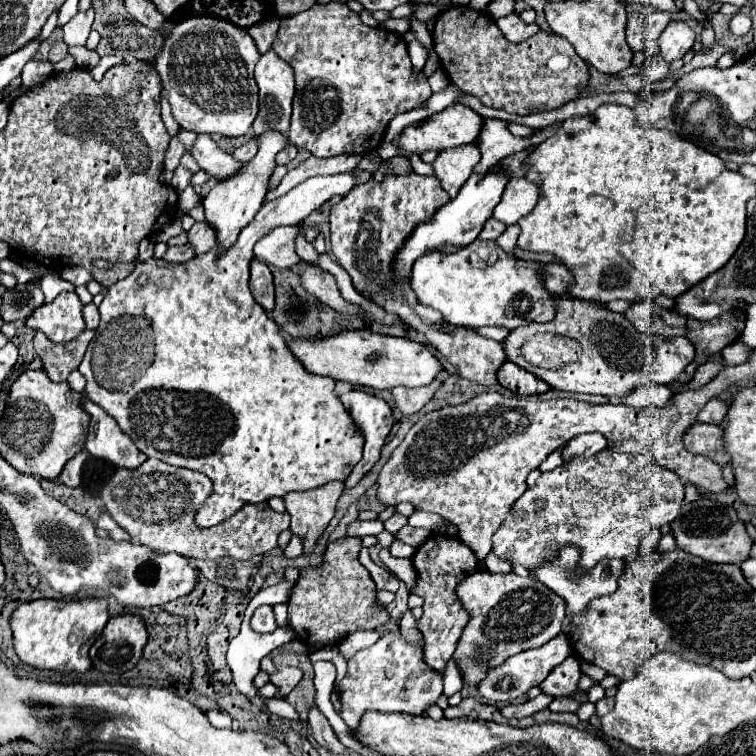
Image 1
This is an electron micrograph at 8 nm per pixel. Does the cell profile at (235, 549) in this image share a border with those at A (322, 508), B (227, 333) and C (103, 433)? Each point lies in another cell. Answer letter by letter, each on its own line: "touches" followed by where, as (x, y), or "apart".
A: touches (290, 518)
B: touches (208, 496)
C: touches (132, 468)

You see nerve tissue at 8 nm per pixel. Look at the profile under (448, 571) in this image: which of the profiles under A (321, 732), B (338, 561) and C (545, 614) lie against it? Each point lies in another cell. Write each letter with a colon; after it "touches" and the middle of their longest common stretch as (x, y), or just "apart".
A: apart
B: apart
C: touches (463, 608)

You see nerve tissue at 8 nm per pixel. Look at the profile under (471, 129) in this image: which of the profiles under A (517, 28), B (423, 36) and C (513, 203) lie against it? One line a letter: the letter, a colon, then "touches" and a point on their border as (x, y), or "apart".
A: apart
B: apart
C: apart

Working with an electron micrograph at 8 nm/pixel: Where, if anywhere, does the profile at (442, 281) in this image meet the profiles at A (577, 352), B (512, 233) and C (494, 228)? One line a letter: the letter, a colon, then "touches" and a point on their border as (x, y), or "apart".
A: touches (539, 322)
B: touches (502, 248)
C: touches (485, 239)

